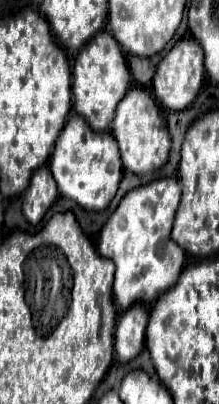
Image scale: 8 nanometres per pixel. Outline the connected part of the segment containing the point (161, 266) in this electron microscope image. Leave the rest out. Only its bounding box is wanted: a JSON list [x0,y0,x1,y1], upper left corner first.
[97,177,185,311]

